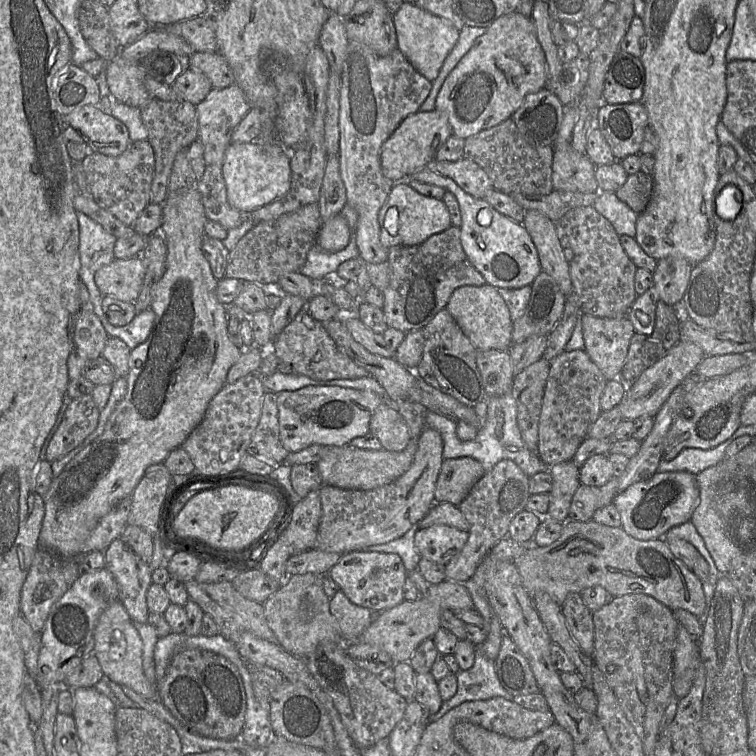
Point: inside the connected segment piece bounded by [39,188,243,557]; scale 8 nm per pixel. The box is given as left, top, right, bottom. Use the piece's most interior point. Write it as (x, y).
(173, 375)

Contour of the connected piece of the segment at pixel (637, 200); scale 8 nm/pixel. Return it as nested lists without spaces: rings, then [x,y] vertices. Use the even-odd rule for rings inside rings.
[[[640,170],[629,175],[626,182],[615,191],[615,194],[634,212],[640,214],[649,203],[652,190],[653,177]]]

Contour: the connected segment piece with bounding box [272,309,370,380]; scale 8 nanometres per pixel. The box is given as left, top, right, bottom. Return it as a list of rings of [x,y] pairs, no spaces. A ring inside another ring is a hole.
[[[307,309],[301,310],[294,320],[282,332],[273,338],[272,346],[280,362],[291,366],[292,372],[316,380],[355,379],[370,376],[369,372],[344,353],[328,334],[322,322],[313,318]]]

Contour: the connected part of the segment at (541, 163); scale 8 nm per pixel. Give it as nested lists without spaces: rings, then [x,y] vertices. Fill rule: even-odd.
[[[510,118],[490,129],[483,130],[465,140],[464,158],[477,163],[488,175],[495,190],[511,194],[515,192],[528,195],[547,195],[554,188],[552,184],[553,147],[535,145],[528,142],[519,132],[515,122]]]

